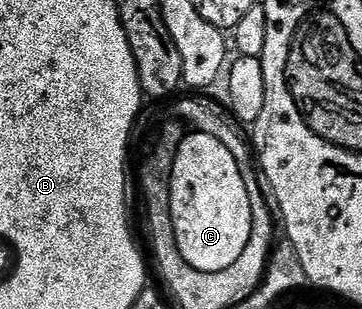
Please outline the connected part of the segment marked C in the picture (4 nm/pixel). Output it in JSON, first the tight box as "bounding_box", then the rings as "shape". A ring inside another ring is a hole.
{"bounding_box":[171,131,252,273],"shape":[[[203,131],[187,134],[172,160],[171,217],[180,256],[184,257],[192,269],[200,269],[204,273],[220,273],[220,269],[228,269],[239,259],[240,253],[244,253],[244,245],[248,245],[248,237],[252,237],[252,201],[248,201],[248,189],[244,189],[240,165],[236,165],[232,153],[228,153],[228,149],[224,149],[216,137]]]}

